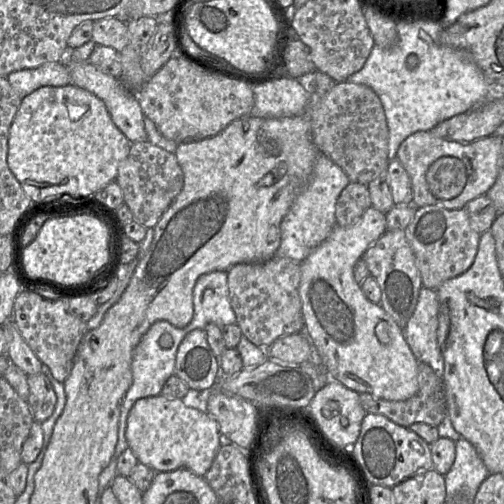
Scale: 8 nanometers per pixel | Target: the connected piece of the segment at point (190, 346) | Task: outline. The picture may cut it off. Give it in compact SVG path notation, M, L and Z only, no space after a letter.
M203 329L192 330L180 343L174 373L192 393L208 393L215 388L220 377L219 362Z

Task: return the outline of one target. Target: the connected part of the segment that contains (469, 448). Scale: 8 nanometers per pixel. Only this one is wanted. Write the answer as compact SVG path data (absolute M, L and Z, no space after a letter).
M464 438L456 443L453 466L444 476L446 494L453 498L457 493L475 498L482 482L490 475L476 448Z

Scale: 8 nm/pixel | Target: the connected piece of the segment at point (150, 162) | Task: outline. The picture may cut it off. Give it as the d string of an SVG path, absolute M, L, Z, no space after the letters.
M145 141L131 143L128 156L118 166L115 181L122 190L124 203L129 207L133 220L148 229L154 228L181 192L184 175L174 153Z

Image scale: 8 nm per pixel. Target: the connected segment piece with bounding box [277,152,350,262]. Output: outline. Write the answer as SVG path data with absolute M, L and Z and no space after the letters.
M319 152L311 180L298 194L281 223L281 242L277 255L302 262L325 241L336 226L335 208L341 191L350 183L346 173L325 154Z

